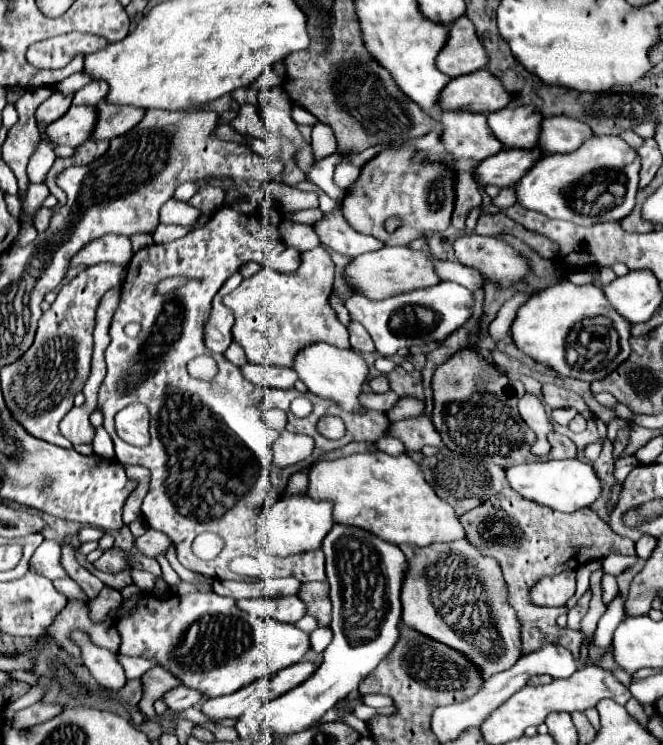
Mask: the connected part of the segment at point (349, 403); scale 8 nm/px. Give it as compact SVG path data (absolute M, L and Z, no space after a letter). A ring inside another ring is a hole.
M317 342L297 350L297 356L293 358L293 368L297 370L299 378L307 384L309 392L319 394L323 398L333 398L343 410L361 408L357 396L361 392L363 382L367 382L367 364L357 352L329 346L325 342Z

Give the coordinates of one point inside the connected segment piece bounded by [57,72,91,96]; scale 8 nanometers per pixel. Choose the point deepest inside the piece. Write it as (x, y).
(74, 83)

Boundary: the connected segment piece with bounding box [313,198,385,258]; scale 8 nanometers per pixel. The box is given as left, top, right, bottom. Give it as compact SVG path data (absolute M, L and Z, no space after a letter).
M337 198L335 200L337 208L323 214L323 218L313 224L313 230L319 236L319 242L325 248L335 250L349 258L385 248L383 240L377 240L375 236L367 236L367 234L361 234L361 232L349 228L345 216L341 216L341 202L343 202L343 198Z

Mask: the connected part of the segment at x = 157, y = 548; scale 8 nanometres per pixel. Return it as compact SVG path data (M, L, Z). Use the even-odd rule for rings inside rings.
M147 528L147 532L143 536L135 538L135 548L139 548L141 552L145 552L151 558L155 558L157 554L165 554L167 546L171 546L171 540L163 532L157 532L153 528Z

